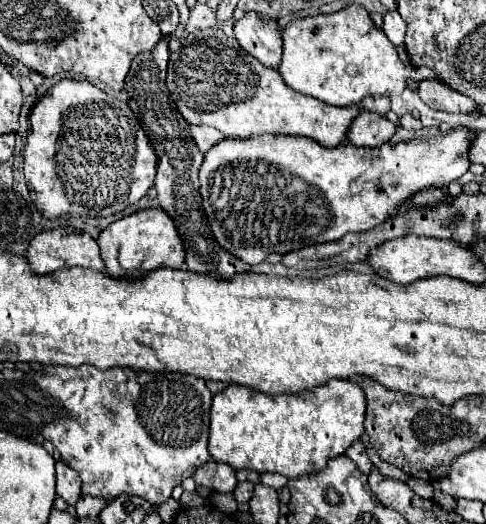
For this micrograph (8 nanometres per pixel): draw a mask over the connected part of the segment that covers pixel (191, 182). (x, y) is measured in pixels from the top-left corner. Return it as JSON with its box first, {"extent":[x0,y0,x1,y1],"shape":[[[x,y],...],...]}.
{"extent":[125,36,251,280],"shape":[[[163,36],[157,46],[149,52],[141,52],[135,56],[131,70],[125,80],[125,90],[129,94],[129,106],[133,114],[139,118],[141,126],[145,128],[149,142],[159,158],[157,162],[157,178],[155,188],[159,192],[159,204],[161,208],[171,216],[175,222],[175,228],[183,240],[187,258],[187,270],[199,272],[199,274],[217,274],[217,278],[231,280],[237,274],[249,272],[251,266],[243,260],[237,260],[233,254],[225,252],[217,240],[213,240],[207,216],[201,206],[201,194],[199,194],[199,178],[197,170],[203,162],[203,152],[197,148],[189,134],[189,124],[179,114],[177,106],[171,100],[171,94],[165,86],[165,74],[167,74],[167,60],[169,60],[169,48],[167,38]]]}

